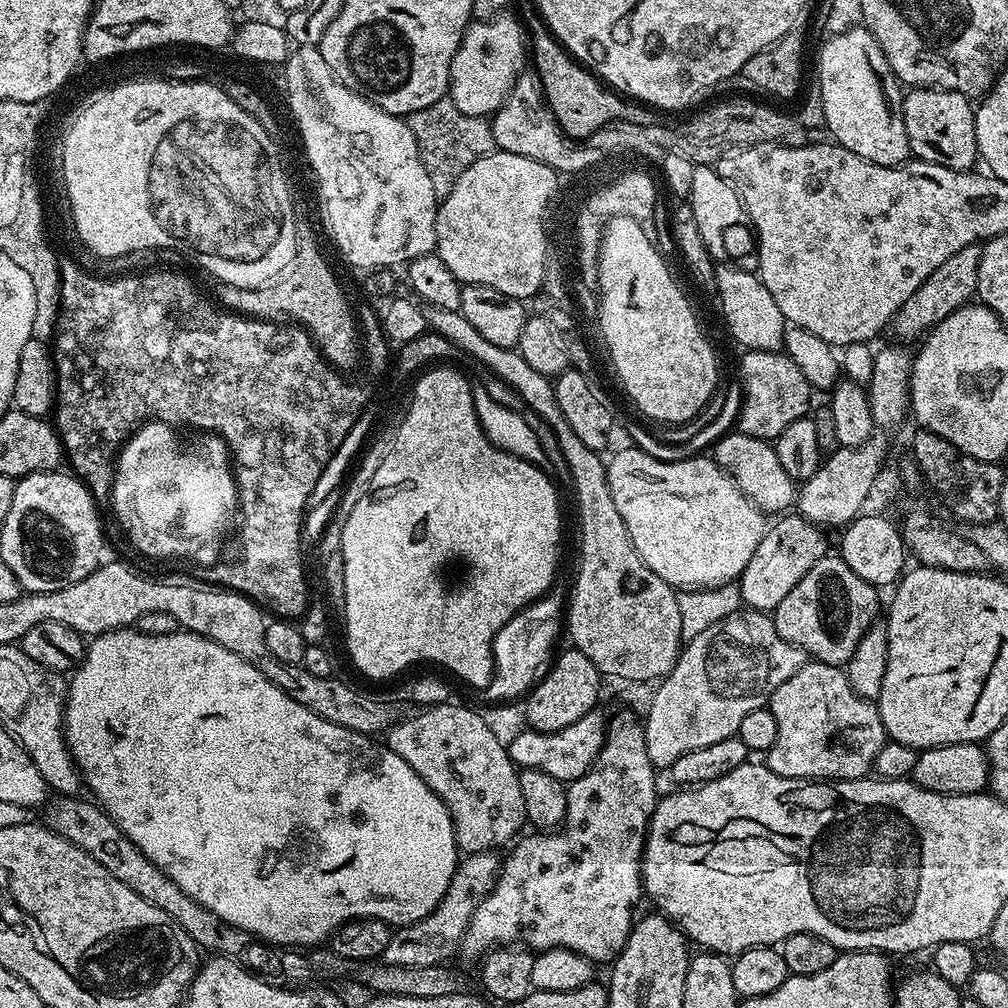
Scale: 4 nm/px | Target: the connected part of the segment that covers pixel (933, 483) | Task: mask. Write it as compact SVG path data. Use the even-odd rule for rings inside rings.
M916 432L912 436L912 456L919 475L940 495L940 500L960 520L995 521L1000 515L1000 491L1006 472L996 462L979 460L954 446L947 435Z

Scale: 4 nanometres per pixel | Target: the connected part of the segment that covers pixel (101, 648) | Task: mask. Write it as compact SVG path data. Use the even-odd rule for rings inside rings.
M129 626L95 637L87 645L83 660L71 673L72 680L70 676L67 681L64 706L64 743L80 772L83 787L96 795L93 796L95 803L118 825L122 834L126 834L170 882L194 898L194 902L218 914L222 922L230 922L230 926L238 926L251 936L272 944L320 946L348 920L367 918L384 920L390 926L403 926L429 916L438 902L442 902L458 867L454 826L442 798L438 798L394 750L383 743L375 744L375 739L361 732L351 732L349 728L326 722L326 718L318 718L318 714L294 702L275 679L267 680L255 667L259 668L253 661L234 654L234 650L226 650L226 646L218 646L218 642L210 638L183 630L151 636Z

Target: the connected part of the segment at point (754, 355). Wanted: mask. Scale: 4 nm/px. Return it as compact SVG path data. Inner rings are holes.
M777 350L774 352L750 352L745 351L744 357L740 360L740 376L744 379L742 383L742 399L740 401L740 414L738 417L738 431L746 434L750 438L758 438L759 440L767 440L769 442L775 441L778 434L782 434L782 430L786 430L786 426L790 426L790 422L798 422L805 419L809 415L808 403L811 402L814 396L814 389L806 382L806 377L802 375L802 370L798 370L798 366L794 366L794 362L790 362L790 358L785 356L783 351Z

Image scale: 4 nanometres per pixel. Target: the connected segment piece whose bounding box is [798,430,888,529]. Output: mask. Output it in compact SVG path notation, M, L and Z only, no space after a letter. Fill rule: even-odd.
M880 430L873 431L872 437L866 442L862 442L862 446L858 446L857 448L837 448L835 452L831 453L831 455L821 463L820 468L815 474L799 485L799 515L803 516L804 519L809 520L811 524L823 526L825 529L836 527L839 529L841 526L851 524L857 516L865 511L864 503L867 502L868 495L872 492L872 487L877 487L881 469L883 469L886 464L886 462L884 462L884 455L886 455L887 452L888 440L880 433Z

